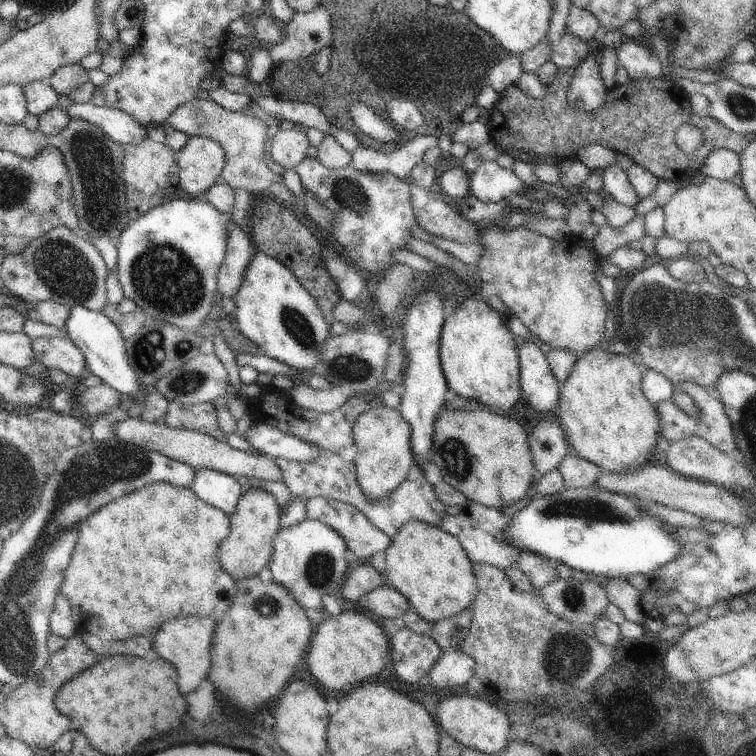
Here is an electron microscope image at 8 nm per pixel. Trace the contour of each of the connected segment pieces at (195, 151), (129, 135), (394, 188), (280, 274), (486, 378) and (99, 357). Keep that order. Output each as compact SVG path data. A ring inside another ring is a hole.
M192 136L178 152L179 186L190 196L200 197L221 177L225 150L207 136Z
M70 95L58 96L58 106L69 114L71 120L83 120L97 126L120 146L124 143L135 145L148 137L146 128L124 111L103 106L101 103L94 105L91 101L79 103L73 101Z
M310 157L304 158L298 166L295 166L295 169L300 175L303 186L308 187L317 199L336 215L337 224L329 236L333 238L342 255L356 268L366 268L368 273L364 273L364 278L369 282L374 282L375 279L369 279L369 274L386 272L392 266L392 250L401 249L404 242L414 238L410 235L410 229L417 226L417 220L411 205L411 192L408 184L390 173L381 173L382 179L374 180L370 178L370 174L375 173L356 170L352 164L343 169L329 169L320 164L318 159Z
M265 252L255 253L232 299L235 302L231 315L234 326L257 344L260 352L296 370L314 370L330 336L331 326L328 326L314 298L284 263Z
M472 295L445 319L439 345L449 388L460 397L475 398L482 408L509 416L522 394L517 342L504 316L481 295Z
M85 306L71 307L64 330L67 337L84 353L87 373L95 374L102 382L116 389L121 395L126 394L134 401L134 407L127 412L132 418L140 419L143 414L143 403L147 399L149 389L144 388L136 373L129 365L125 351L125 340L119 328L109 319L105 312L99 313Z

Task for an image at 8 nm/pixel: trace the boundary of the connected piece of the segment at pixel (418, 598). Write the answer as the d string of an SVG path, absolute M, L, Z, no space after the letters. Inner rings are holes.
M413 520L405 522L394 538L391 538L390 546L385 550L387 583L401 592L414 609L425 621L435 622L459 615L466 607L472 606L477 597L479 586L474 574L473 562L464 550L463 544L450 533L440 527L424 521Z

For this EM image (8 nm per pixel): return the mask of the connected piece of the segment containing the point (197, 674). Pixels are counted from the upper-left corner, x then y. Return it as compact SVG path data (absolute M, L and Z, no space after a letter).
M217 616L173 618L170 622L166 622L160 628L160 632L154 636L154 650L158 654L158 656L154 657L162 657L177 668L180 694L194 692L198 688L198 684L206 678L211 664L211 640L218 618Z

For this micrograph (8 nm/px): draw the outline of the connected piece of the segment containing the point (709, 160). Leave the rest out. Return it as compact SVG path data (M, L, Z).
M726 147L714 149L704 161L700 170L706 177L721 181L732 181L741 172L741 158L737 152Z

